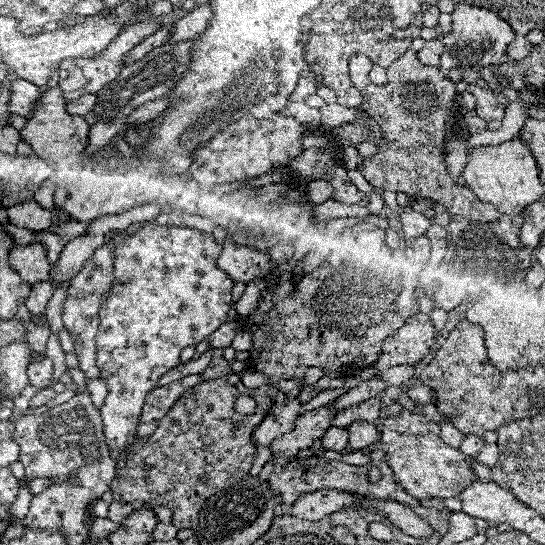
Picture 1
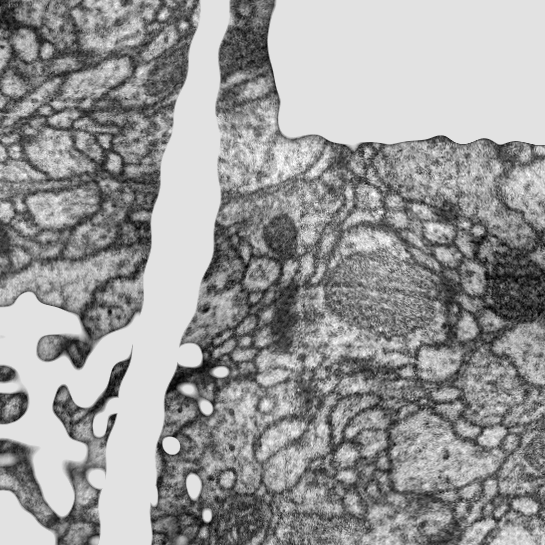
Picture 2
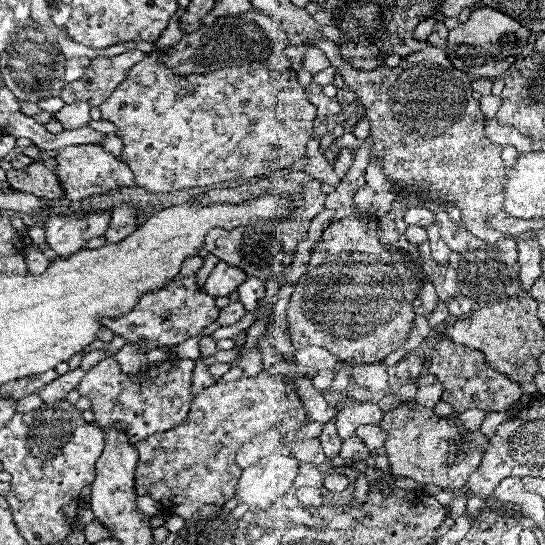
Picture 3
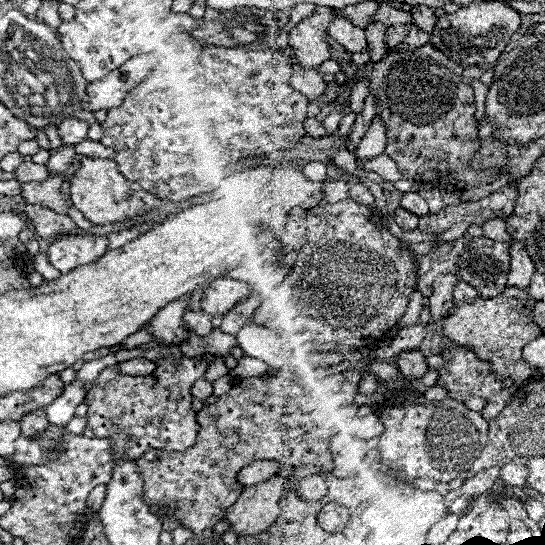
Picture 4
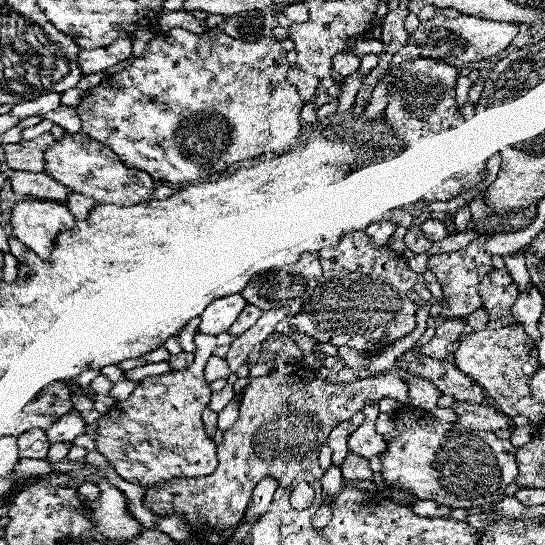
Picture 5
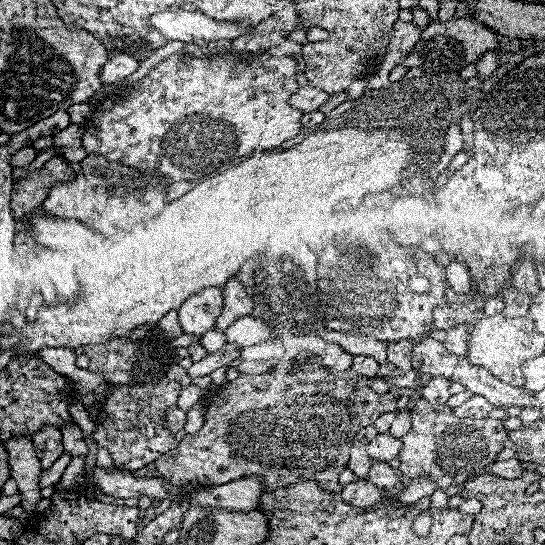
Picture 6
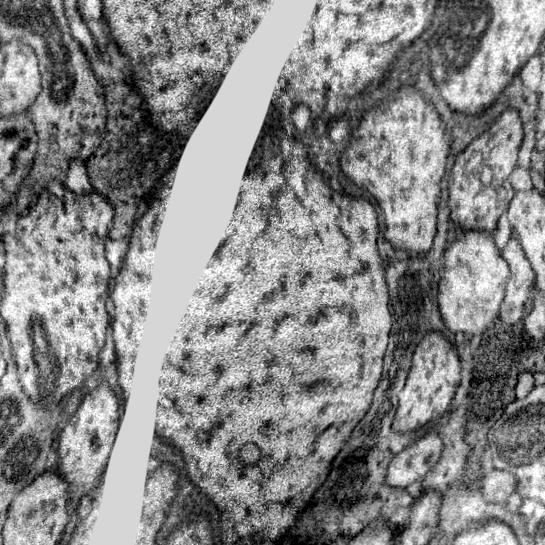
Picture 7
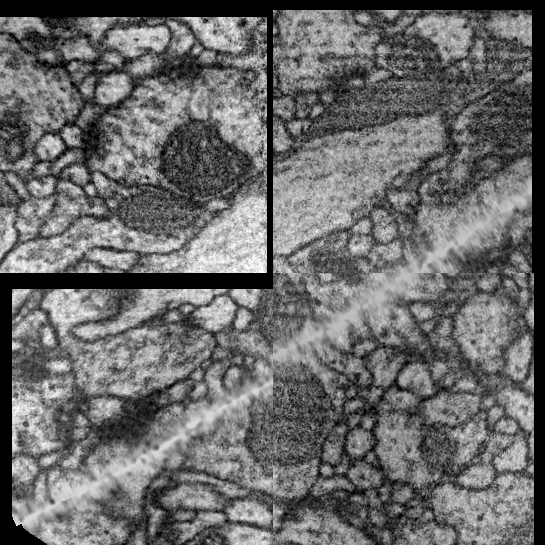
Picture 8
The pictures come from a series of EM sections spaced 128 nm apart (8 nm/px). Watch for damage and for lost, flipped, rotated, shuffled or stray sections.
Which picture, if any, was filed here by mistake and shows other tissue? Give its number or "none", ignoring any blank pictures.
7

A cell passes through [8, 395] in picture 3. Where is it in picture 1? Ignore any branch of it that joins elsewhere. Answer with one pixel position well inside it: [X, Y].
[40, 373]

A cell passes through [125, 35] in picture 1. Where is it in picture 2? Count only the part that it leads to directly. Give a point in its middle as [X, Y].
[84, 88]

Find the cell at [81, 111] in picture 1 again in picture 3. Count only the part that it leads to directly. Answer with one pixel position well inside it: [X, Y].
[76, 116]

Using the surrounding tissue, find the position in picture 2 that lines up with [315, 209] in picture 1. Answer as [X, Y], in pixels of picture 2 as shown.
[334, 214]

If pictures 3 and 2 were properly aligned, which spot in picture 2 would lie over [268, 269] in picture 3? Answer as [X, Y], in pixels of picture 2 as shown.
[294, 266]

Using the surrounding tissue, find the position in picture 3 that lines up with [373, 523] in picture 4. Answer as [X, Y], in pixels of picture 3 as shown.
[366, 514]

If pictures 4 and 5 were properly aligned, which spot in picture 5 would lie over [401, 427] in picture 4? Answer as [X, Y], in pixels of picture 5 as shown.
[407, 449]

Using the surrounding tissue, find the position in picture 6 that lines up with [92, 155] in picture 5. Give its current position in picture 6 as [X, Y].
[92, 178]

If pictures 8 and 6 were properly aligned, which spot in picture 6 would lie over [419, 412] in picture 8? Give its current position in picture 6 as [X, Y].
[438, 417]

